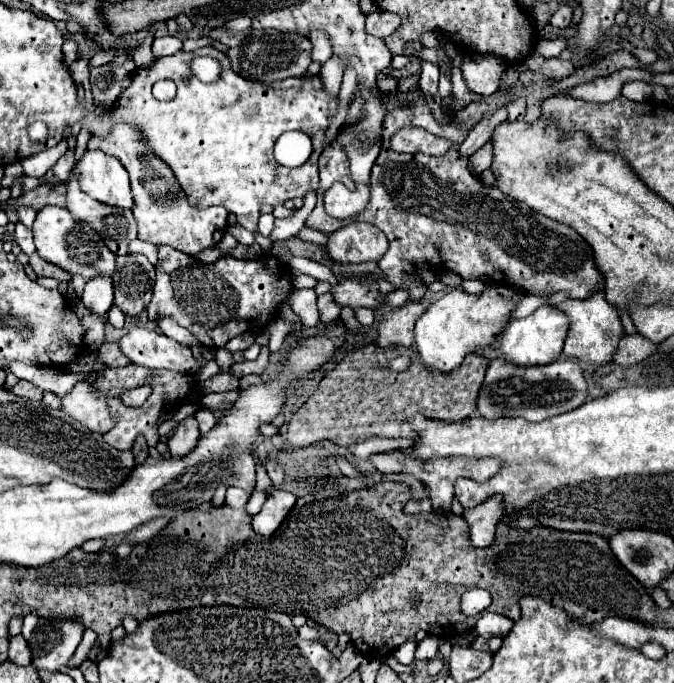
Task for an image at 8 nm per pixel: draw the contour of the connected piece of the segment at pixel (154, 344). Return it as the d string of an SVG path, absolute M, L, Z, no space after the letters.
M130 329L120 339L120 349L132 363L148 369L170 369L178 373L196 373L200 363L194 359L190 347L152 329Z

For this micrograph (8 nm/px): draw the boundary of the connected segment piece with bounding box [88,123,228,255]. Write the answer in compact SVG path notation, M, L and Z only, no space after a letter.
M116 123L110 129L110 135L96 137L96 141L88 141L88 149L100 149L126 167L130 175L132 199L134 199L134 219L138 223L138 239L154 245L168 245L186 255L196 255L202 249L218 245L222 233L226 233L226 217L228 211L224 207L206 207L206 211L198 211L184 197L184 189L180 187L174 171L166 167L166 163L150 151L142 131L132 123Z

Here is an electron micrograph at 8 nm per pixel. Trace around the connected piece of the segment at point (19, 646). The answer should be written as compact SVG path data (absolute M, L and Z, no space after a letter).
M22 635L10 637L10 657L8 659L18 663L18 665L30 665L32 663L32 651L30 651L30 647Z

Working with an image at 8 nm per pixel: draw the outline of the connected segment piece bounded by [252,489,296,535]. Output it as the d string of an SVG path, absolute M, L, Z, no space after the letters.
M274 489L268 495L266 503L262 505L262 511L252 517L254 531L258 531L260 535L272 535L280 527L282 519L290 513L294 503L296 503L294 493L284 491L284 489Z

